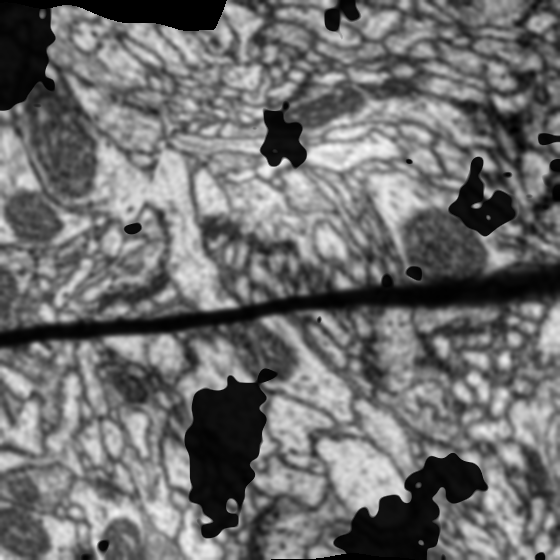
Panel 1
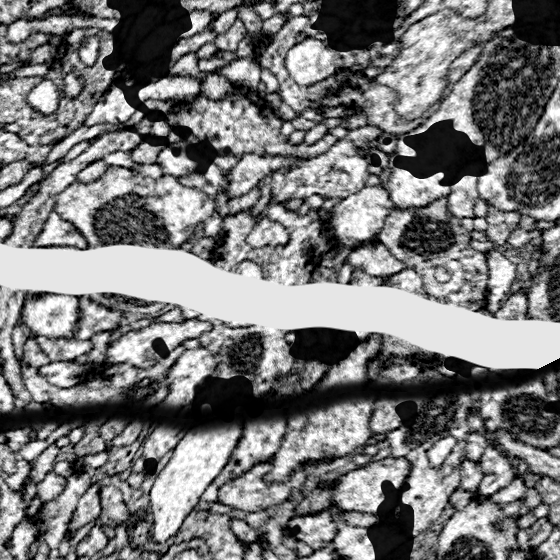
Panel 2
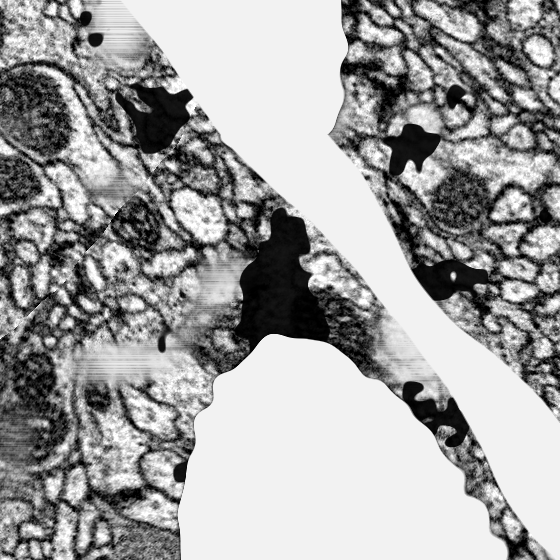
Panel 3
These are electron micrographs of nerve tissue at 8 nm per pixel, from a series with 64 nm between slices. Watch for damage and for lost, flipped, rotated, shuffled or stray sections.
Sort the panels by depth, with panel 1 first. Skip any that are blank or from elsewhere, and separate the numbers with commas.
1, 2, 3

